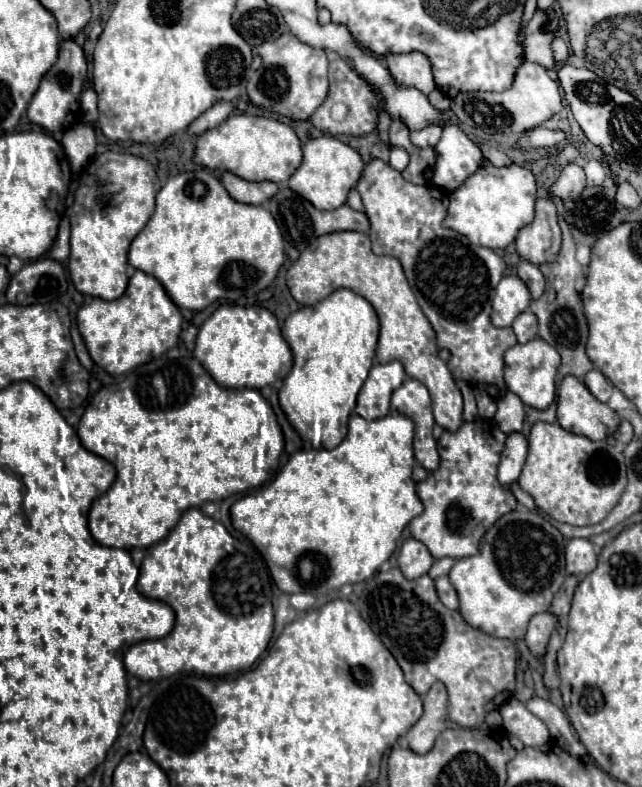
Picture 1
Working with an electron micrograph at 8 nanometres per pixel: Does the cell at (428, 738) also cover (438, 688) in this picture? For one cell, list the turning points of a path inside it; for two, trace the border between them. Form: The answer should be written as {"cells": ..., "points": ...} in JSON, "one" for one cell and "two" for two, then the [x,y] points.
{"cells":"one","points":[[431,714]]}

